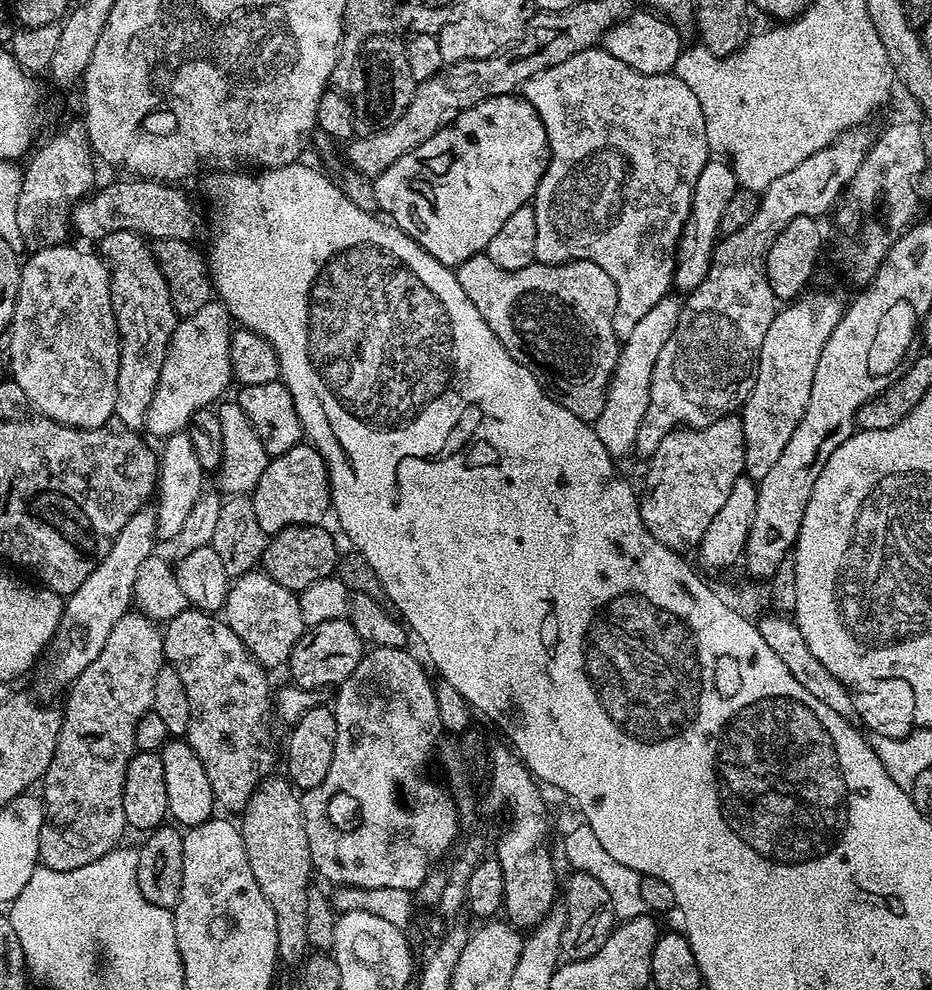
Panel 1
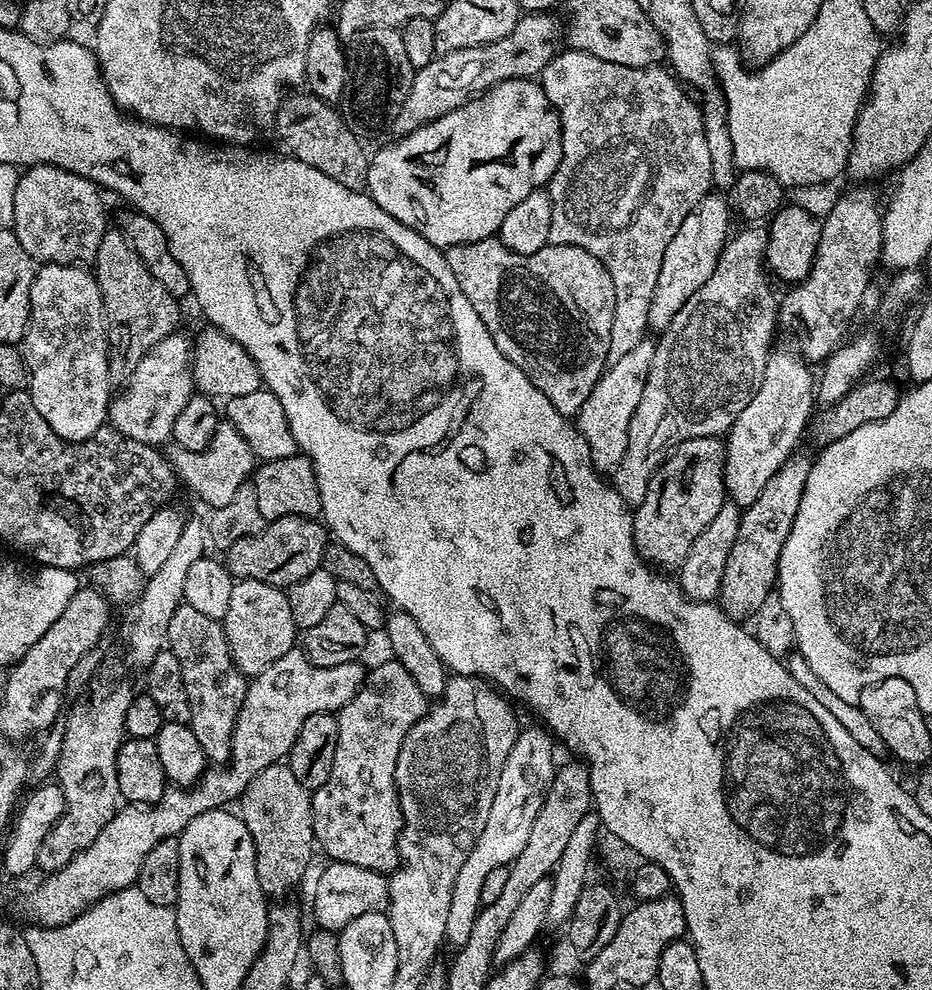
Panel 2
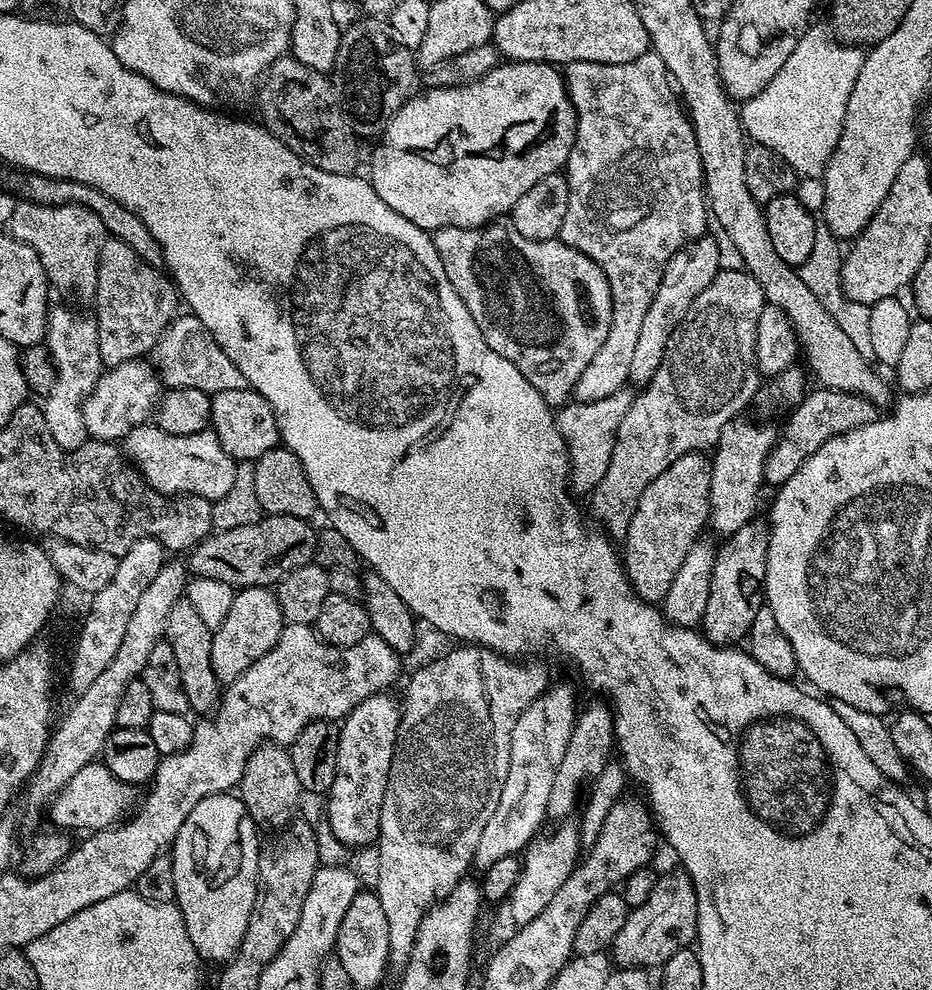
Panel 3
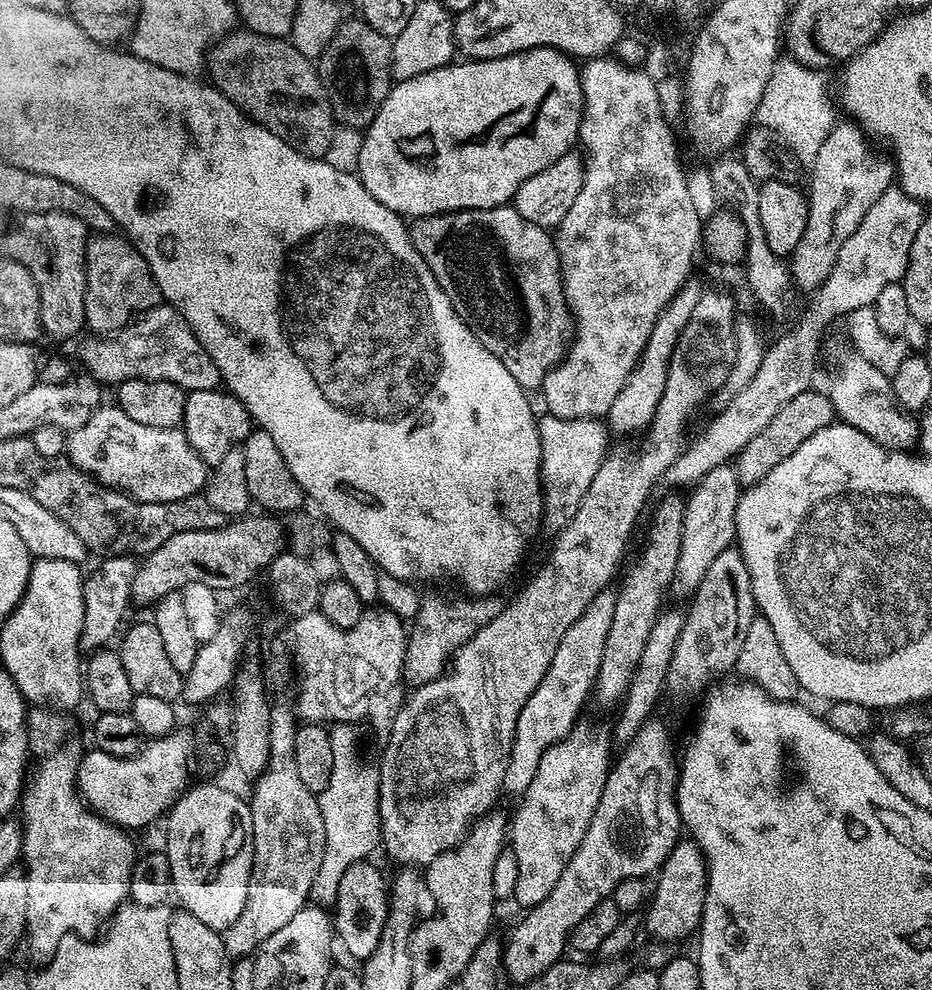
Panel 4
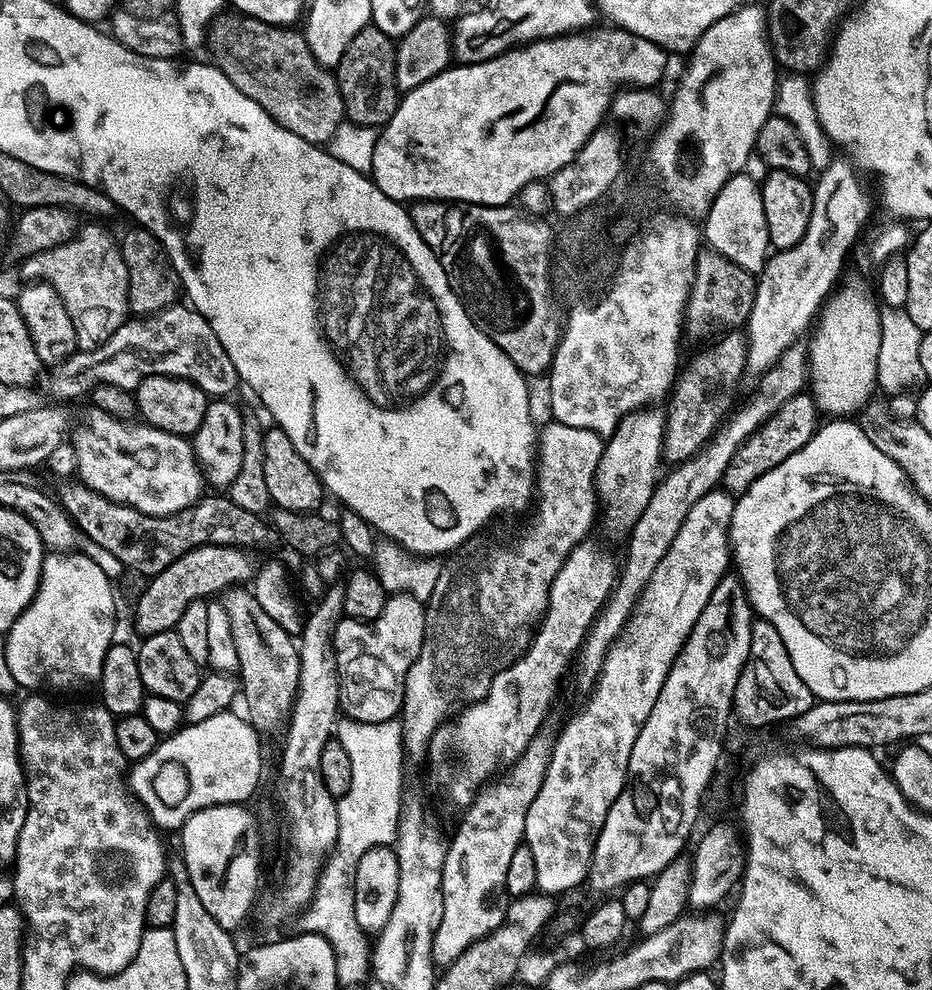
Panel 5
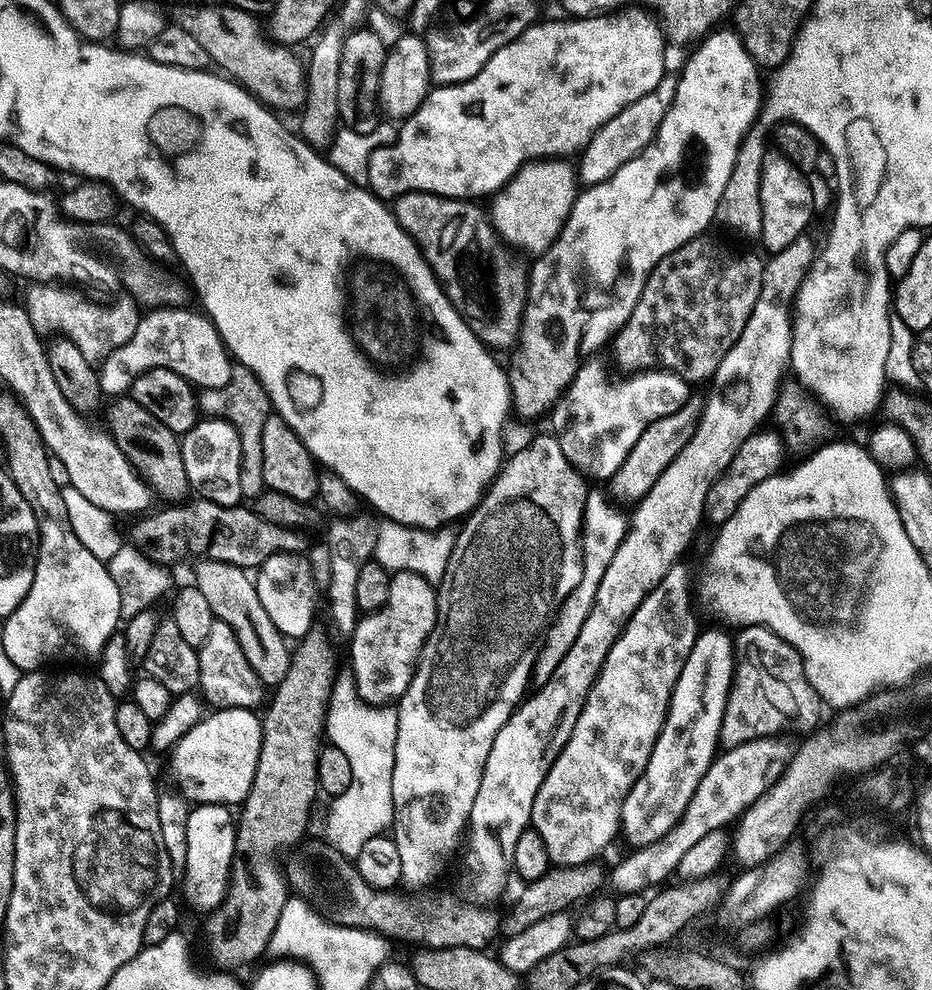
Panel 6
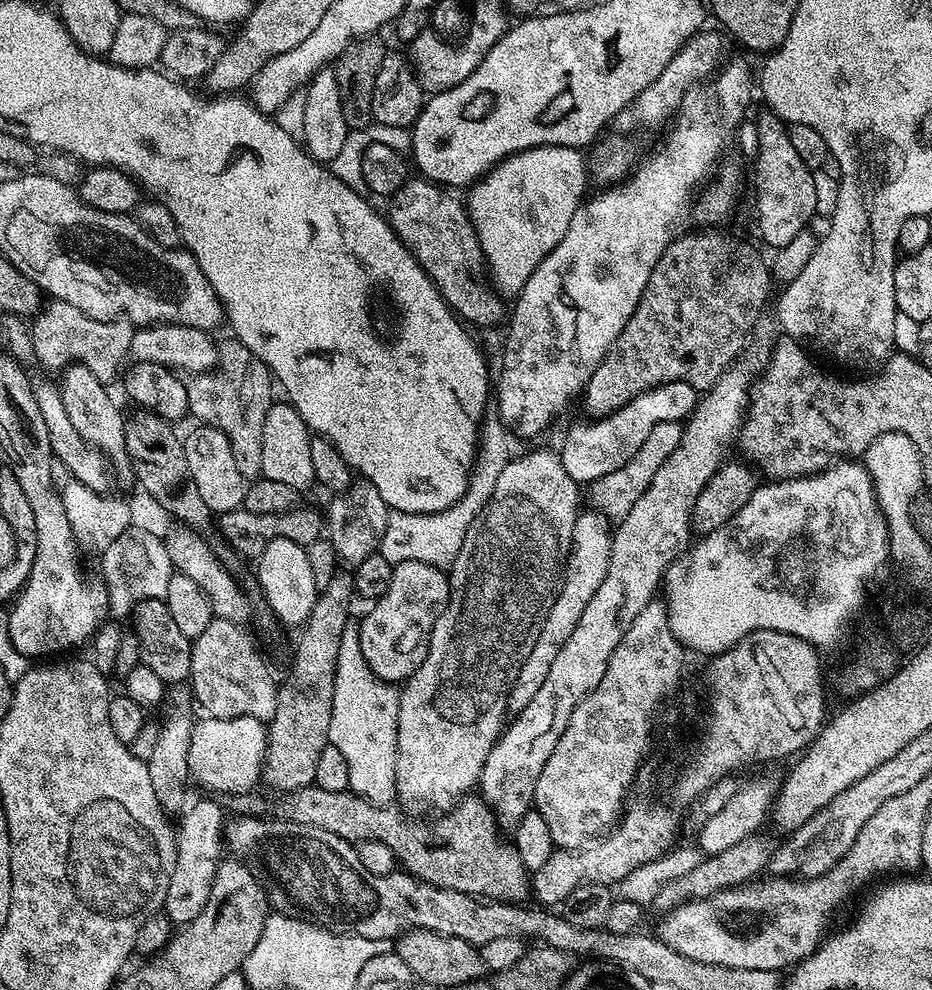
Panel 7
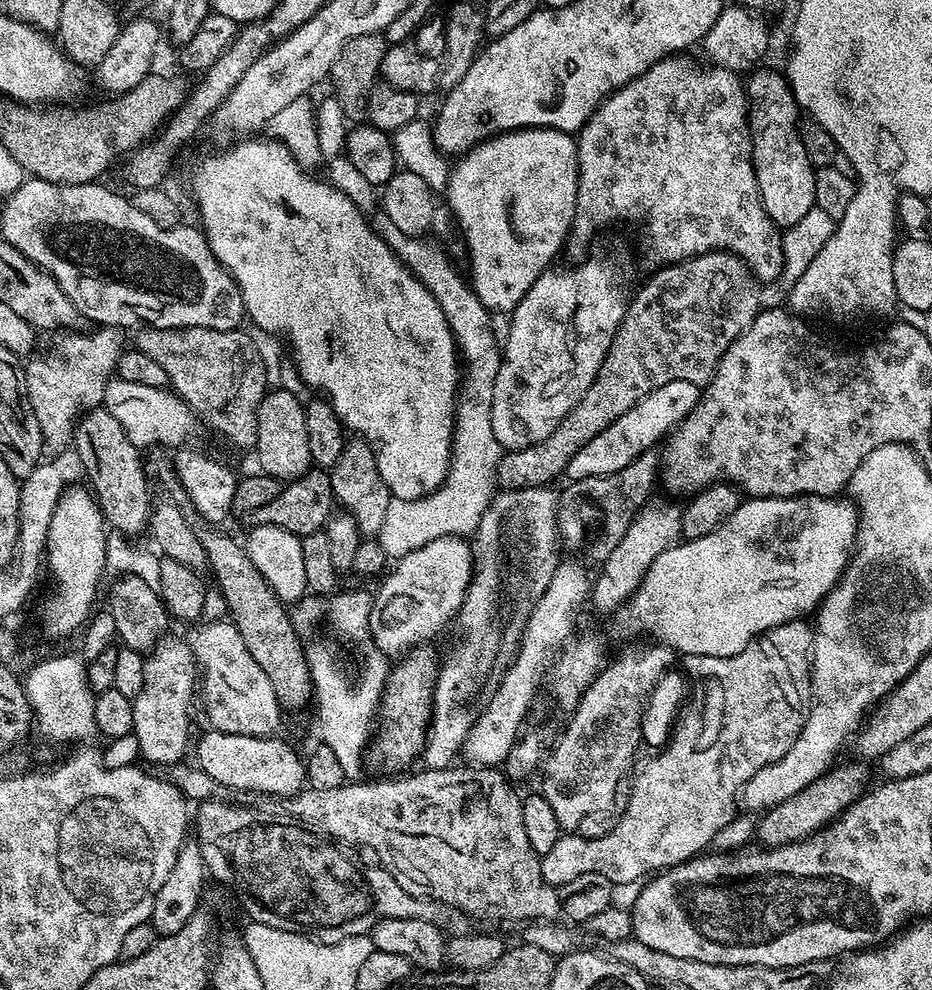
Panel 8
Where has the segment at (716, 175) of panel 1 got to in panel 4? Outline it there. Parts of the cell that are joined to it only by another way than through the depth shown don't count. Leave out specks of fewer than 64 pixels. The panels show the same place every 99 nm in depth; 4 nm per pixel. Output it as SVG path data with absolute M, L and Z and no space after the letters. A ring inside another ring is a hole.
M690 278L676 292L676 297L660 311L656 318L656 324L652 327L650 338L640 355L640 361L632 375L625 382L623 390L618 394L616 404L612 407L610 416L611 427L617 428L620 432L636 432L647 429L652 419L656 417L656 407L662 400L662 394L666 388L670 365L673 363L672 347L679 345L682 340L682 333L688 327L689 320L694 314L694 306L698 306L698 298L702 291L702 285L696 278Z

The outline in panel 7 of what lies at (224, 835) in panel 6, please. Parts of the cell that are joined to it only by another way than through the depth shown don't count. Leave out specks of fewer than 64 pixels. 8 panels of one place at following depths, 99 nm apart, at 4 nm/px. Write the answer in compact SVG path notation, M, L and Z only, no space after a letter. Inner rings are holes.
M200 800L197 804L191 804L187 805L186 811L179 817L180 828L178 824L178 831L175 833L176 865L170 874L170 886L166 886L162 909L176 926L189 924L191 920L198 918L198 914L202 914L206 898L210 898L210 890L214 886L216 867L222 859L220 826L224 820L219 806L212 800Z

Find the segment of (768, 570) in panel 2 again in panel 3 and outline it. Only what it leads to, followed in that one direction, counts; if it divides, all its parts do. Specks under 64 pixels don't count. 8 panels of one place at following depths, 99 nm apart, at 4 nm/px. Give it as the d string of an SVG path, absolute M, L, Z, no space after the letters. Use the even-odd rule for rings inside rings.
M753 522L734 530L715 549L716 561L710 580L710 596L702 621L704 637L712 644L736 646L747 637L754 622L754 614L765 603L764 579L766 578L766 554L768 553L768 525Z

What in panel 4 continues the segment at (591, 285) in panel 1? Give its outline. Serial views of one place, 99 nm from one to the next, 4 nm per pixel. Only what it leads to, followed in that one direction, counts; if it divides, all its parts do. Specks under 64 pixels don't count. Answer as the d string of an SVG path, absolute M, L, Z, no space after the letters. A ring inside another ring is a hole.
M514 206L465 208L458 212L443 212L437 216L422 216L411 225L410 231L412 239L416 242L416 248L421 254L430 258L432 269L436 272L440 283L447 288L449 296L452 297L452 303L456 305L457 312L468 321L468 325L472 327L476 337L482 342L482 346L486 346L486 350L490 350L490 354L494 354L503 362L506 370L510 370L510 374L516 376L525 390L539 389L543 385L544 379L568 355L569 347L574 339L574 317L564 293L564 273L560 269L560 255L556 249L553 233L547 228L522 218L522 214L518 214L518 210Z

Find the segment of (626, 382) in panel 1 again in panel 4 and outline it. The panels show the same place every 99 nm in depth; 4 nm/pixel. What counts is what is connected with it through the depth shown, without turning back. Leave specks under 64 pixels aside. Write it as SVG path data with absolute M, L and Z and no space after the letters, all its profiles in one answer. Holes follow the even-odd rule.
M551 414L539 417L540 445L544 453L540 459L540 478L546 489L546 504L549 509L569 508L575 510L586 498L598 466L610 451L609 429L604 429L605 421L600 418L590 420L567 420ZM608 431L608 432L607 432Z

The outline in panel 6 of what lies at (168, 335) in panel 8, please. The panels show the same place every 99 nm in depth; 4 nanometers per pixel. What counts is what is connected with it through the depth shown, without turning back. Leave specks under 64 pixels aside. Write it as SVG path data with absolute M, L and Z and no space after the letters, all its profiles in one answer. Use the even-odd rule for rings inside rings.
M233 367L232 377L226 386L205 388L199 393L198 408L205 417L216 416L238 430L238 438L242 442L242 497L248 502L255 501L266 490L262 474L262 430L266 426L266 418L274 412L272 399L266 394L262 382L258 382L249 368Z

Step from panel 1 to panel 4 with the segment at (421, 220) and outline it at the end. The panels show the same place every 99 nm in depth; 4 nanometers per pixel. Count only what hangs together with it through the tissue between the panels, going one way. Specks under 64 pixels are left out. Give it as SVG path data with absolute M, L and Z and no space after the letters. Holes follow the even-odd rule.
M531 48L513 56L503 56L488 60L488 100L468 100L468 108L480 108L484 116L484 128L448 128L448 120L456 116L460 100L386 100L376 115L376 120L367 129L368 142L364 158L362 179L365 186L376 198L390 210L399 212L405 218L437 216L443 212L458 212L465 208L499 208L507 205L516 195L516 191L534 174L546 170L558 158L569 155L573 150L572 143L577 143L580 125L584 118L584 86L582 72L576 69L577 61L556 48Z

